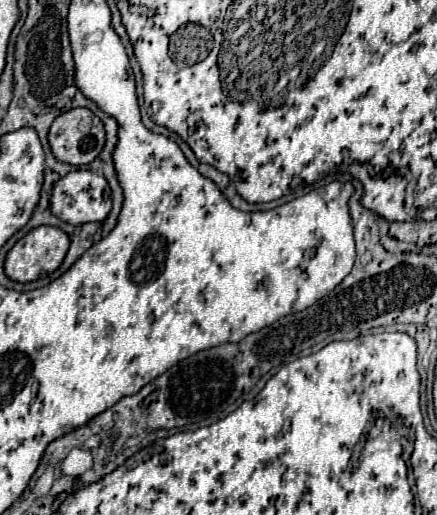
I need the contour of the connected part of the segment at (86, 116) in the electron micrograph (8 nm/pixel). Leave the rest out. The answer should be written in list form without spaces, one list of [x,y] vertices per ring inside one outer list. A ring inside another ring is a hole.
[[[87,108],[59,114],[49,128],[49,146],[59,162],[83,166],[97,158],[105,144],[101,120]]]

